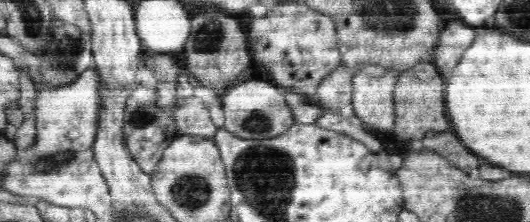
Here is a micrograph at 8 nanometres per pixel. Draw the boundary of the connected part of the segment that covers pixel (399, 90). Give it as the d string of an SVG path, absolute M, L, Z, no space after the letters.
M420 62L410 72L401 72L394 94L395 126L391 132L398 141L406 138L416 144L424 138L428 130L444 132L452 129L446 108L444 80L442 80L442 76L434 64Z

